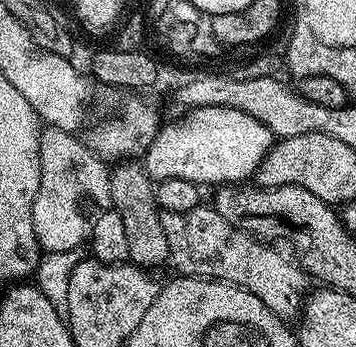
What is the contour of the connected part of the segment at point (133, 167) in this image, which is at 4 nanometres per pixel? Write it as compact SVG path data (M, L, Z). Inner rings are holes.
M122 161L115 167L118 168L110 171L110 202L113 210L120 213L120 221L124 221L124 229L128 232L129 262L143 269L155 269L170 257L162 211L154 199L155 184L141 162Z

